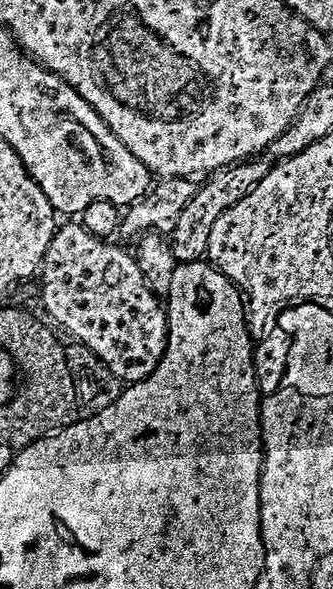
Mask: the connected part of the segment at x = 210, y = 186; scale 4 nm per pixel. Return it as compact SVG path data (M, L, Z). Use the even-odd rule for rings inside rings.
M257 159L236 161L229 167L220 167L215 170L207 179L206 184L199 186L194 192L194 196L184 205L180 212L180 217L176 217L176 225L172 232L172 246L174 257L178 263L196 263L206 255L206 245L208 243L208 233L216 221L216 217L242 198L260 182L268 170L267 164L263 164Z

